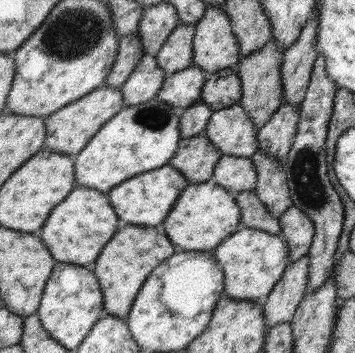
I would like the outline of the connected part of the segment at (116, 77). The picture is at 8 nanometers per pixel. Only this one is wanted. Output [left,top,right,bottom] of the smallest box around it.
[103,33,146,89]

